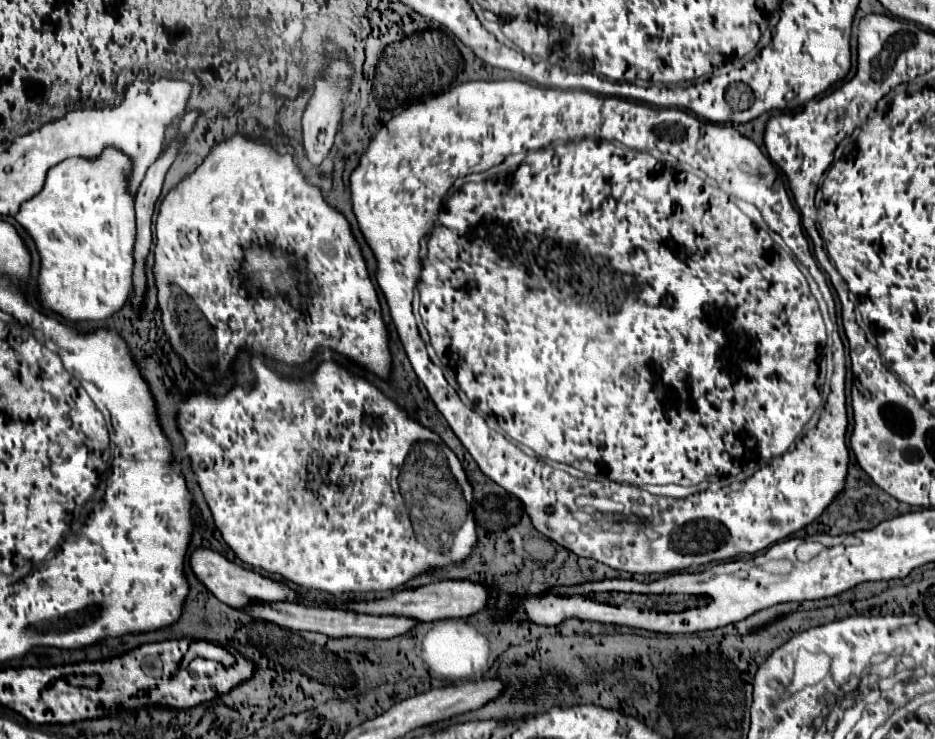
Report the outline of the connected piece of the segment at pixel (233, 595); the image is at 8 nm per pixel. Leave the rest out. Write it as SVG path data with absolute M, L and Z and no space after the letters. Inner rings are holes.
M196 548L190 556L190 568L194 572L194 576L224 604L232 606L232 608L240 608L240 606L248 606L256 600L264 600L264 602L296 602L296 594L292 590L288 590L286 586L282 586L280 582L274 582L270 578L264 578L248 568L242 568L230 560L226 560L222 554L210 550L210 548Z

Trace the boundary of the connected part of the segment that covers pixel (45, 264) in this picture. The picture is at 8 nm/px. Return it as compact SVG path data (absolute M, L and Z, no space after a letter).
M106 148L100 158L68 158L48 170L42 192L26 200L14 220L30 234L42 260L38 272L38 304L60 314L68 322L106 320L116 314L132 290L132 246L136 236L134 198L128 194L126 172L130 160L114 148Z

